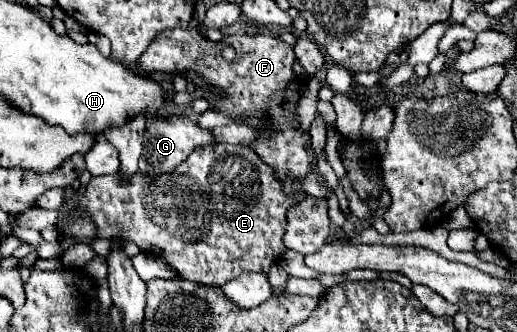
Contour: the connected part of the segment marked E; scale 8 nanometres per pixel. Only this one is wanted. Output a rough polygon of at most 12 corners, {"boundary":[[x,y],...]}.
{"boundary":[[251,148],[167,174],[95,176],[83,204],[181,278],[285,254],[283,196]]}

